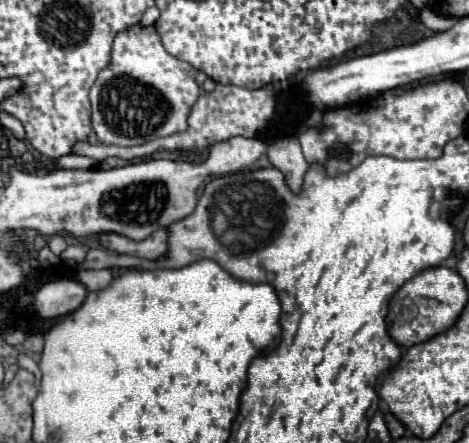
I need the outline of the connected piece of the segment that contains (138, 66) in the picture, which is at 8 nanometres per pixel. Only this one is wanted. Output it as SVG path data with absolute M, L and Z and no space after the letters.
M135 24L123 32L119 32L113 40L111 48L111 62L107 68L103 68L89 92L91 100L91 126L99 138L101 144L107 146L137 146L155 138L171 136L177 132L187 130L187 116L193 108L193 104L199 98L199 86L195 82L197 70L179 60L173 58L161 44L159 32L155 26L141 26Z

